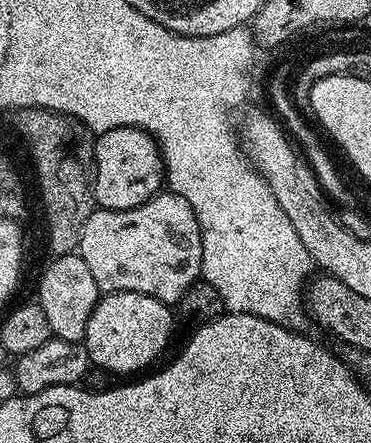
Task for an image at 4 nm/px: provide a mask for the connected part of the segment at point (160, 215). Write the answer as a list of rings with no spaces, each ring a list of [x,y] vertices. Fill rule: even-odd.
[[[170,192],[155,194],[137,208],[92,210],[89,220],[85,220],[77,253],[85,260],[89,272],[93,272],[93,280],[97,280],[100,291],[141,292],[168,304],[178,303],[185,291],[200,277],[203,269],[203,245],[197,216],[193,208],[189,208],[189,200]]]

